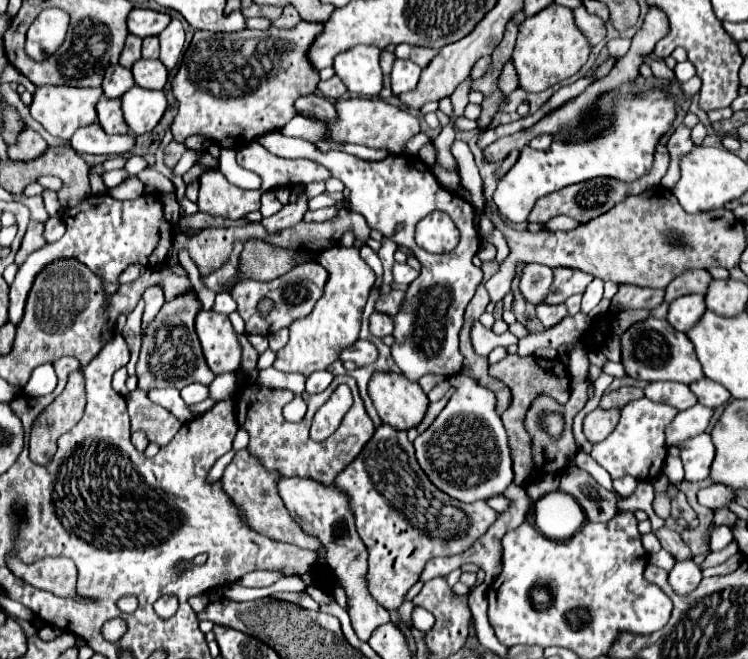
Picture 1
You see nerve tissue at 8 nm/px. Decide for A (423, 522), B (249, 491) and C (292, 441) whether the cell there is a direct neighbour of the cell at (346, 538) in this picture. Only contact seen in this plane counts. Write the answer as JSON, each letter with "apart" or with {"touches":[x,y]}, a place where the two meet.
{"A":{"touches":[363,544]},"B":{"touches":[293,517]},"C":{"touches":[308,479]}}

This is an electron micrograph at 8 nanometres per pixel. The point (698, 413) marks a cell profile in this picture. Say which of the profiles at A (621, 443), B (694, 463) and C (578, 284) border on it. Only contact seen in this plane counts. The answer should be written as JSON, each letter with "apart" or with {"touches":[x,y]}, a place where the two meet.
{"A":{"touches":[666,426]},"B":{"touches":[689,437]},"C":"apart"}

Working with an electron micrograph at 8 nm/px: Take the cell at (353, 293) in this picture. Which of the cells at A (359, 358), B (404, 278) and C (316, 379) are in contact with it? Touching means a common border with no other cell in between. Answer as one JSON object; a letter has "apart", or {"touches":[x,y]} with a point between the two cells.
{"A":{"touches":[346,348]},"B":"apart","C":{"touches":[316,371]}}

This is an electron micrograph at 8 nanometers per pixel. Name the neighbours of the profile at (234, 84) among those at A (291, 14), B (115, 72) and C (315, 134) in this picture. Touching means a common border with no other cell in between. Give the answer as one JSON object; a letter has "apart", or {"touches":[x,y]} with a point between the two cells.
{"A":{"touches":[285,27]},"B":"apart","C":{"touches":[288,122]}}

